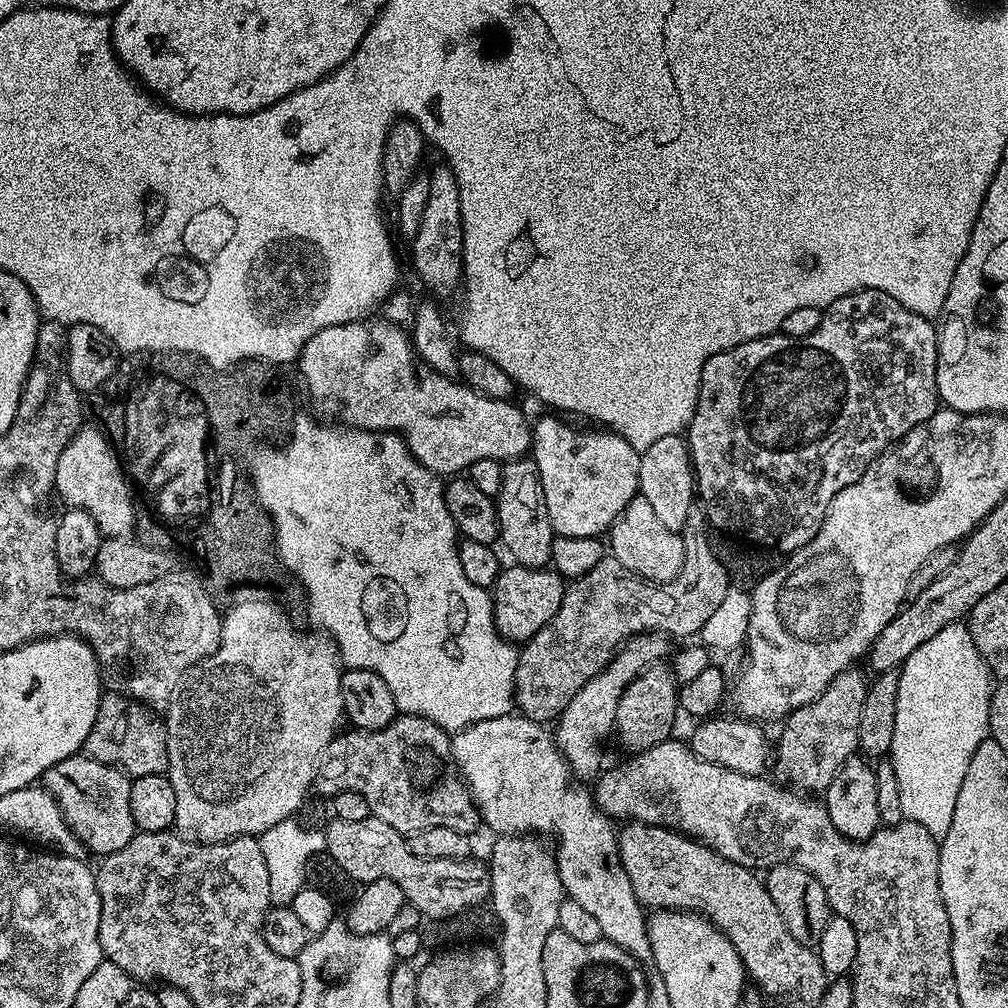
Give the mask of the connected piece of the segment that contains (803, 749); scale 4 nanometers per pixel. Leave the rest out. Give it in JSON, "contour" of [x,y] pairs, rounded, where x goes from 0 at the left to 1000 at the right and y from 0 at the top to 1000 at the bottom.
{"contour":[[[846,661],[832,667],[811,694],[788,704],[777,715],[774,735],[768,738],[768,762],[770,758],[779,779],[802,788],[815,788],[827,776],[831,763],[850,749],[851,716],[863,678],[851,664]]]}

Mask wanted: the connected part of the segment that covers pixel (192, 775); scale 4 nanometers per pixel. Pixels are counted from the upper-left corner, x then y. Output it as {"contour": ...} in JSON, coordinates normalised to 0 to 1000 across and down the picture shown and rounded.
{"contour":[[[242,581],[233,588],[235,599],[220,611],[218,621],[218,640],[212,649],[203,655],[198,655],[191,663],[184,667],[179,675],[179,682],[171,691],[170,698],[165,703],[165,721],[167,724],[167,774],[173,780],[175,789],[175,816],[176,826],[189,831],[200,837],[216,837],[223,833],[230,833],[234,829],[257,830],[262,824],[276,816],[293,811],[293,806],[302,798],[302,789],[306,782],[311,781],[313,768],[313,756],[321,746],[321,741],[334,729],[333,717],[339,714],[341,697],[337,688],[337,673],[339,660],[337,647],[329,632],[317,625],[301,627],[301,622],[290,618],[289,613],[277,598],[266,596],[265,586],[254,581]]]}

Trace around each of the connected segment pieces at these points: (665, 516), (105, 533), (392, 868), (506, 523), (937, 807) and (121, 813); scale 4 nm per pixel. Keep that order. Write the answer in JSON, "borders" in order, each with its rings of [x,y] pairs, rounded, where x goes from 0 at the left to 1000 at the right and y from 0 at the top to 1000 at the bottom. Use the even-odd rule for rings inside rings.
{"borders":[[[[678,432],[662,433],[649,438],[645,446],[635,449],[635,486],[634,491],[645,498],[653,515],[664,526],[678,529],[685,519],[685,506],[691,491],[690,470],[687,463],[687,450]]],[[[80,424],[73,435],[69,435],[65,446],[62,446],[58,454],[54,488],[64,496],[67,504],[76,504],[89,510],[100,533],[127,534],[136,527],[131,481],[123,470],[114,443],[106,432],[98,424],[95,425]]],[[[364,810],[359,815],[328,814],[326,821],[320,822],[322,842],[347,867],[350,875],[358,878],[371,875],[375,871],[387,871],[399,882],[402,894],[411,898],[418,910],[438,913],[463,905],[485,892],[488,870],[483,856],[475,857],[472,851],[447,853],[446,851],[415,851],[407,843],[404,832],[383,815]]],[[[527,454],[506,456],[500,460],[500,477],[496,489],[490,493],[494,522],[495,539],[519,563],[539,563],[547,557],[550,529],[546,510],[542,510],[542,490],[538,490],[538,478],[534,462]]],[[[956,617],[938,621],[935,625],[931,625],[931,629],[927,629],[927,633],[923,633],[923,637],[915,637],[915,641],[911,641],[911,645],[907,645],[907,649],[903,649],[903,653],[897,655],[892,668],[891,708],[887,708],[887,736],[883,753],[887,760],[887,770],[891,772],[895,811],[898,813],[911,815],[911,819],[919,819],[919,823],[923,823],[925,830],[932,835],[942,823],[942,815],[946,815],[946,804],[950,800],[950,784],[954,784],[954,772],[958,772],[958,760],[962,760],[962,752],[966,752],[966,744],[970,744],[970,740],[975,734],[981,733],[980,717],[982,716],[982,696],[984,695],[986,672],[980,665],[980,658],[970,649],[970,641],[966,641],[962,625],[959,618]]],[[[82,748],[62,752],[62,756],[50,760],[50,764],[46,764],[42,771],[43,782],[55,792],[69,823],[83,836],[88,846],[96,845],[96,850],[99,851],[121,843],[121,839],[125,839],[125,835],[129,835],[129,831],[137,824],[129,808],[130,779],[131,774],[122,766]]]]}

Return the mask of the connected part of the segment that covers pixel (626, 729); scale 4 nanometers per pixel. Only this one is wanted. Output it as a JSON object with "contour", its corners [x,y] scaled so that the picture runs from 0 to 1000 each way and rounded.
{"contour":[[[656,657],[648,659],[639,667],[633,668],[616,687],[613,693],[611,717],[609,730],[615,733],[615,738],[619,742],[624,742],[624,747],[634,748],[640,746],[642,742],[653,740],[657,735],[664,733],[668,729],[667,721],[671,718],[673,711],[673,680],[671,670],[667,668],[666,662],[662,658]]]}

